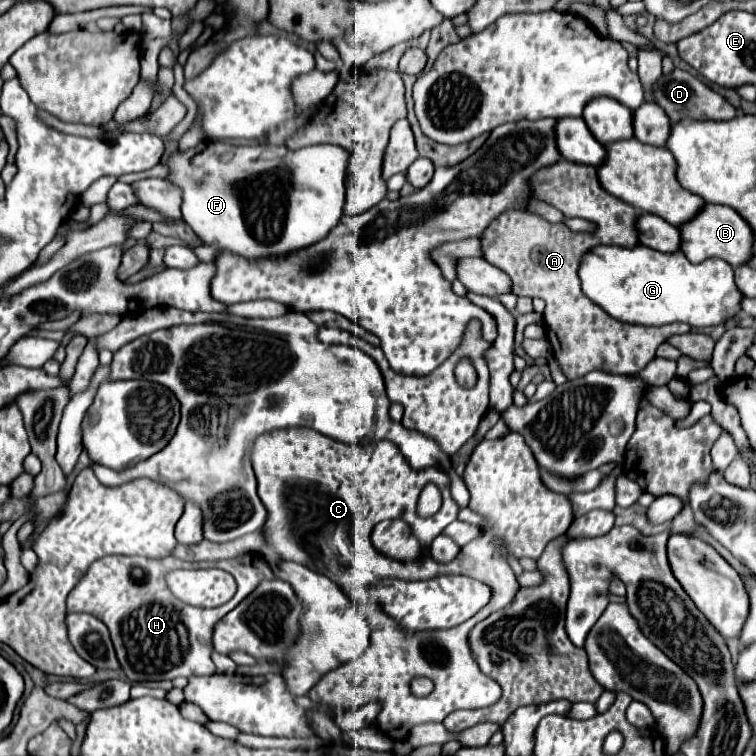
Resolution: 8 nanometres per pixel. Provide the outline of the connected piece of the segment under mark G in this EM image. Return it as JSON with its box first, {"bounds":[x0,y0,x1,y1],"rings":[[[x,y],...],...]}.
{"bounds":[579,244,739,328],"rings":[[[643,244],[635,248],[597,246],[583,254],[579,278],[583,294],[619,322],[641,326],[687,322],[693,328],[707,328],[723,324],[739,312],[735,308],[723,308],[723,298],[737,286],[733,268],[721,258],[691,264],[683,252],[665,254]]]}

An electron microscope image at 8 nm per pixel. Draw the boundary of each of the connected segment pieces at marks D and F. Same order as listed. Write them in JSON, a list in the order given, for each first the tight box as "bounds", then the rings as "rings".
[{"bounds":[653,68,737,122],"rings":[[[675,68],[671,74],[661,74],[661,78],[657,80],[657,86],[653,90],[653,98],[655,102],[665,110],[665,114],[669,116],[671,122],[679,122],[683,118],[697,118],[697,120],[731,120],[737,116],[735,108],[717,92],[709,90],[701,80],[697,80],[695,76],[691,76],[685,70]]]},{"bounds":[165,142,347,262],"rings":[[[201,142],[195,150],[179,152],[165,160],[165,164],[171,168],[167,180],[183,190],[183,220],[193,228],[199,240],[207,246],[215,246],[219,252],[225,250],[249,258],[249,262],[257,262],[257,258],[277,258],[277,254],[289,254],[289,250],[311,246],[329,234],[343,216],[347,158],[347,150],[331,144],[287,150],[285,146],[229,146],[221,142]]]}]

